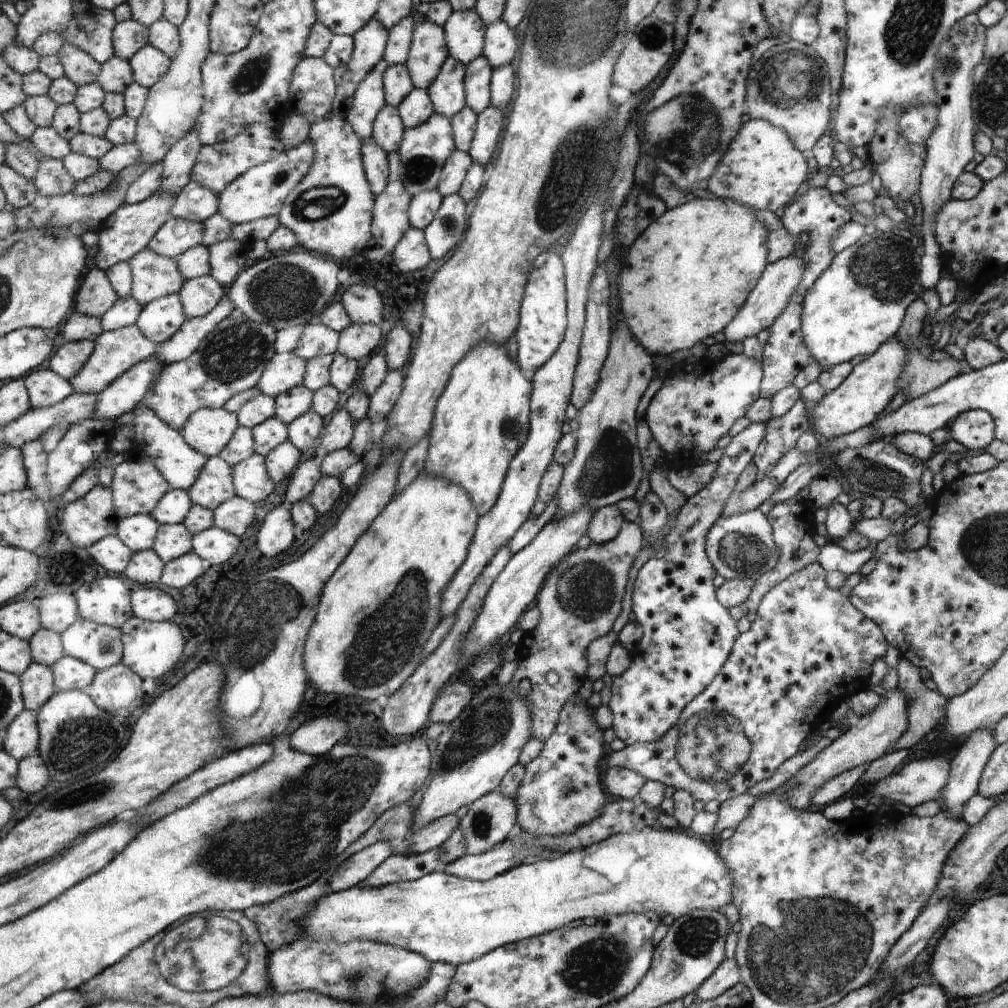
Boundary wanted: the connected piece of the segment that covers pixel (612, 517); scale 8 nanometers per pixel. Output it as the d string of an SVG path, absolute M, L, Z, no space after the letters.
M616 505L600 507L592 513L587 535L592 543L605 543L614 540L620 532L624 518Z

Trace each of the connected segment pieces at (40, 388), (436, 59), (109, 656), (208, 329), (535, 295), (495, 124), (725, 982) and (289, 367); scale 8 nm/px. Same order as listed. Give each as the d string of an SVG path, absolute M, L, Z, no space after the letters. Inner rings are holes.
M52 368L32 371L24 379L31 393L33 408L54 406L75 393L72 381Z
M424 18L423 23L414 29L405 62L415 89L429 91L449 54L443 27Z
M81 618L64 632L67 654L105 671L123 662L124 631L110 625Z
M227 294L209 315L195 319L189 318L174 338L167 340L159 347L157 355L164 364L164 368L166 365L179 363L191 357L223 320L237 313L236 304Z
M552 252L540 254L536 260L536 272L532 272L532 284L528 284L528 296L524 296L524 320L519 320L520 332L516 332L517 359L520 368L533 376L543 364L550 362L566 338L566 297L562 257Z
M489 106L477 116L476 134L471 142L471 149L468 154L471 160L481 164L484 168L490 169L490 160L496 152L498 138L502 134L504 118L496 108Z
M734 959L723 960L722 966L696 989L696 999L709 1001L732 988L740 980L739 966Z
M275 353L259 380L259 392L277 397L303 384L306 361L292 353Z

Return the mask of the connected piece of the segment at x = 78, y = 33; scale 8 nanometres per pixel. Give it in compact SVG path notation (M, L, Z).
M93 6L83 17L76 17L75 14L68 36L72 44L84 49L104 64L117 54L115 28L119 23L114 11Z

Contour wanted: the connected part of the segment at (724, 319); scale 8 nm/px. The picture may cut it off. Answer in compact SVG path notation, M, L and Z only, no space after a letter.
M693 199L668 209L626 249L620 269L620 316L636 340L648 352L673 353L692 348L706 336L714 336L727 328L742 310L752 290L766 270L766 228L758 220L756 209L735 200Z

